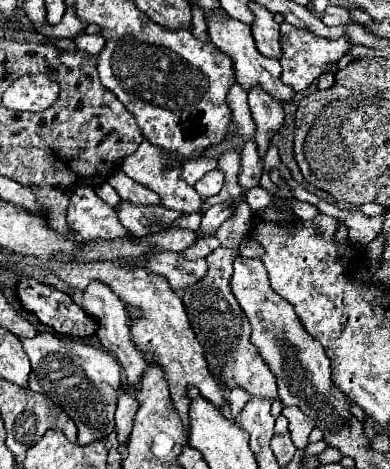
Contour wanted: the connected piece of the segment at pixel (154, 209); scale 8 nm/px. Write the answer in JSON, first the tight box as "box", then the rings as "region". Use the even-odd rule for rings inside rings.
{"box":[115,200,181,236],"region":[[[119,200],[115,206],[115,212],[119,216],[119,222],[133,234],[133,236],[145,236],[151,232],[161,232],[171,226],[175,218],[179,218],[181,212],[169,210],[165,206],[141,206],[133,204],[129,200]]]}

